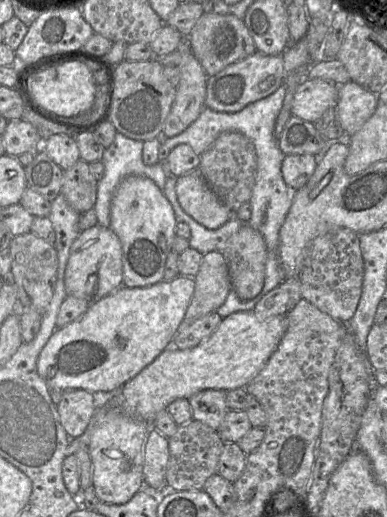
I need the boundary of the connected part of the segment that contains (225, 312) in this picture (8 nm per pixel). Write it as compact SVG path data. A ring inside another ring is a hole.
M284 83L271 95L248 104L235 113L218 112L204 107L199 117L182 133L162 140L158 151L159 161L165 161L170 152L179 144L189 145L197 155L205 152L216 138L224 132L240 132L254 144L257 155L257 172L249 205L251 218L248 225L258 230L265 239L267 246L267 261L265 280L262 291L253 299L241 300L230 284L230 291L225 302L216 310L219 316L225 318L235 312L252 311L259 300L284 281L284 273L280 265L278 247L279 232L292 204L292 189L283 179L281 167L285 154L279 148L278 139L274 135L276 119L283 107L286 89Z

